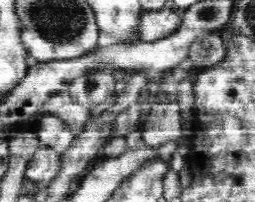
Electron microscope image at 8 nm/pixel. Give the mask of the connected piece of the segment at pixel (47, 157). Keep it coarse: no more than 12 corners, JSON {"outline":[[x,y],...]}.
{"outline":[[39,146],[25,178],[48,186],[61,170],[61,153]]}

